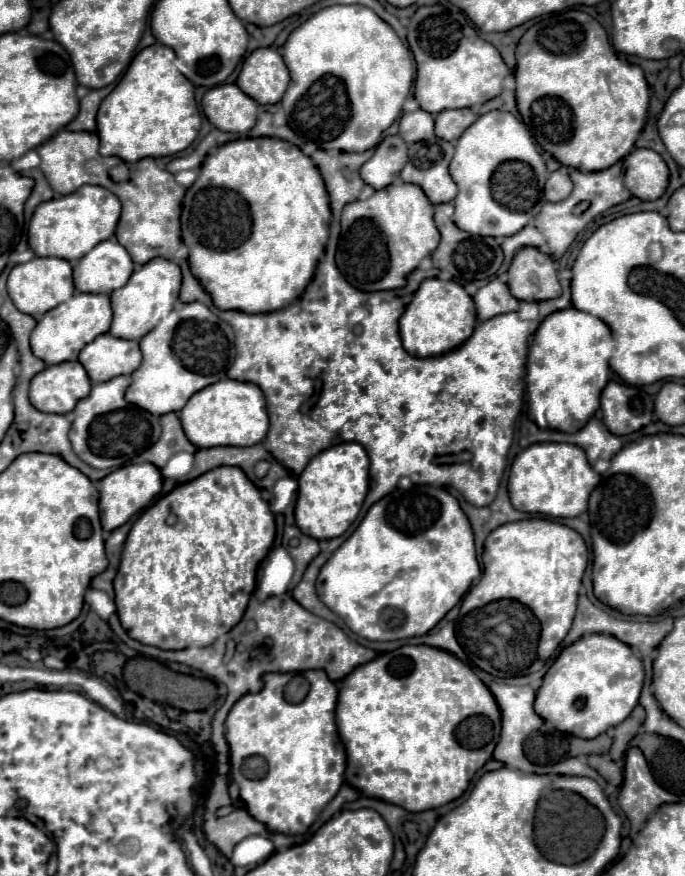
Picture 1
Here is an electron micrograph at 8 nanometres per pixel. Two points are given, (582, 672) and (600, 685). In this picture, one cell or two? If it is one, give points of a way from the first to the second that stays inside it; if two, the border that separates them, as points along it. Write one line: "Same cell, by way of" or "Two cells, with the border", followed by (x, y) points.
Same cell, by way of (592, 674)

